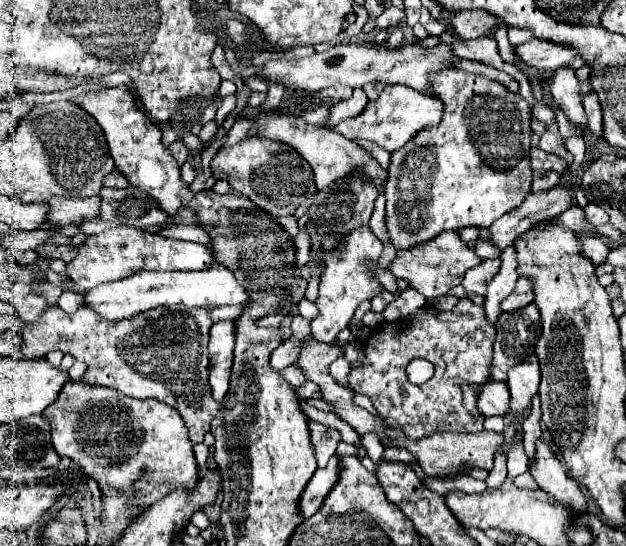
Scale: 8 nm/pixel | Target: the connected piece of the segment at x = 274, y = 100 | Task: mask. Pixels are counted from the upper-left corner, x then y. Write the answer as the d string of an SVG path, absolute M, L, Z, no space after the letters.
M266 82L268 84L268 92L266 92L266 102L261 108L265 111L276 110L284 98L284 84L276 84L276 82Z

